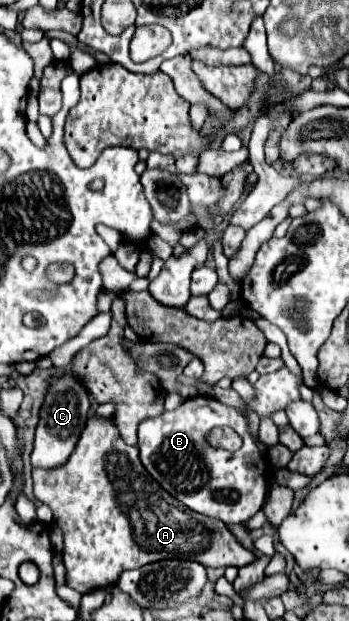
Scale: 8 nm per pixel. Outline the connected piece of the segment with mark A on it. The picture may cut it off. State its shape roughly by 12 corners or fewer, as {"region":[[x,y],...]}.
{"region":[[113,420],[33,468],[67,584],[167,558],[241,568],[223,522],[165,492]]}

